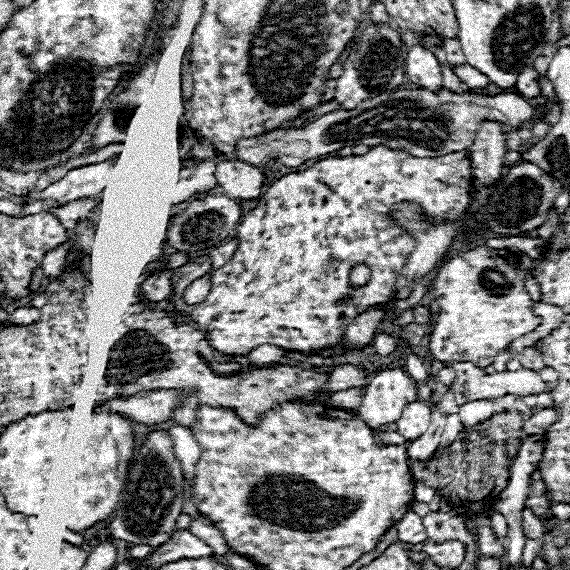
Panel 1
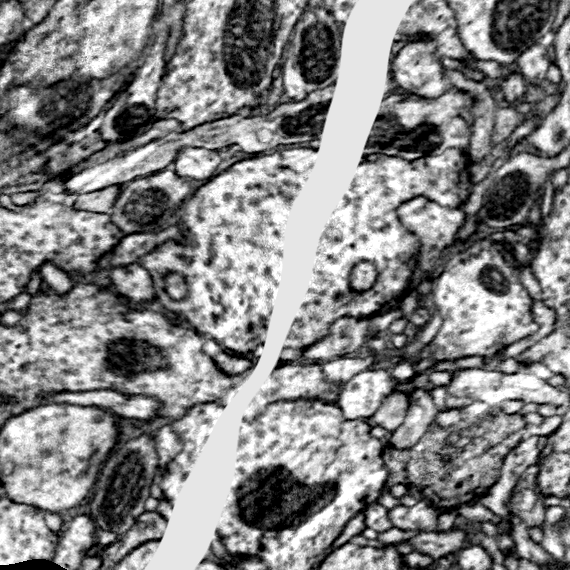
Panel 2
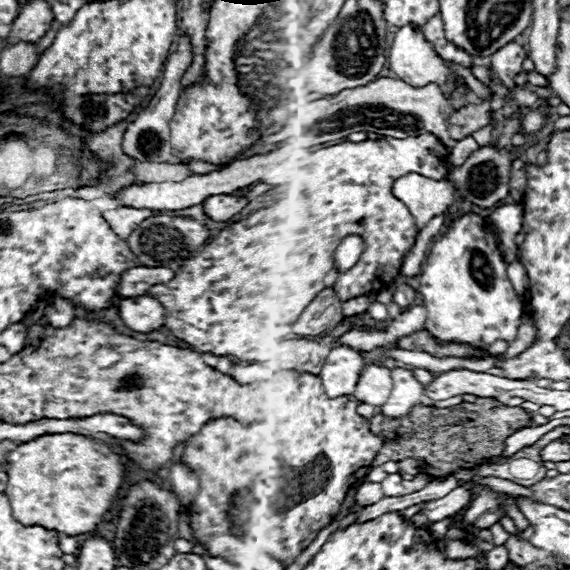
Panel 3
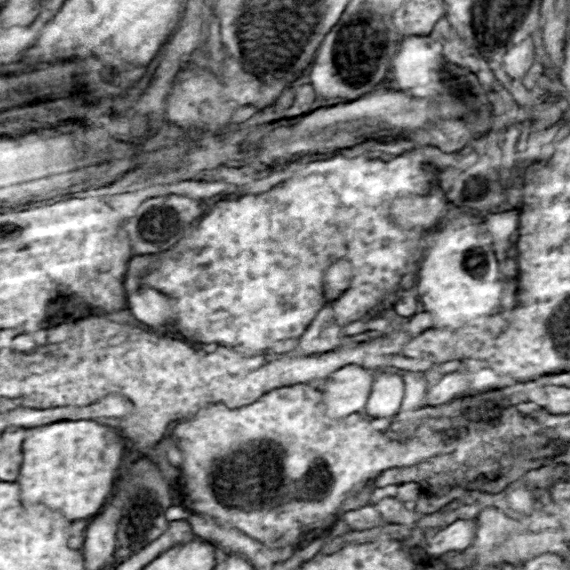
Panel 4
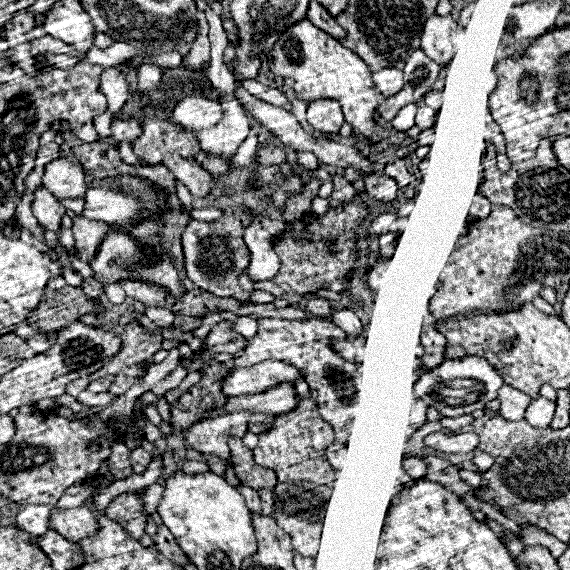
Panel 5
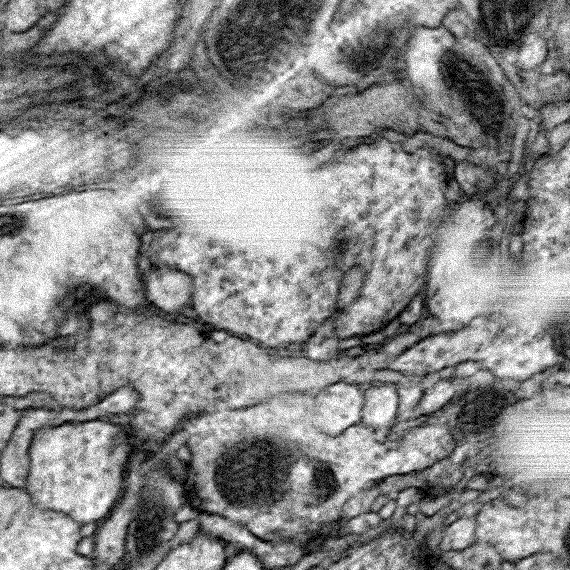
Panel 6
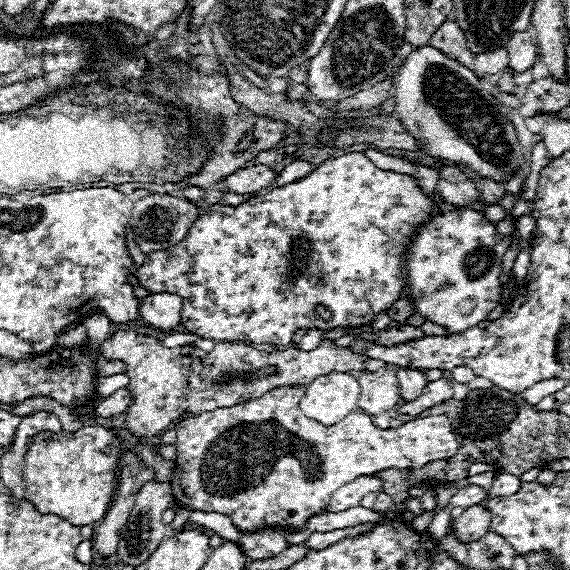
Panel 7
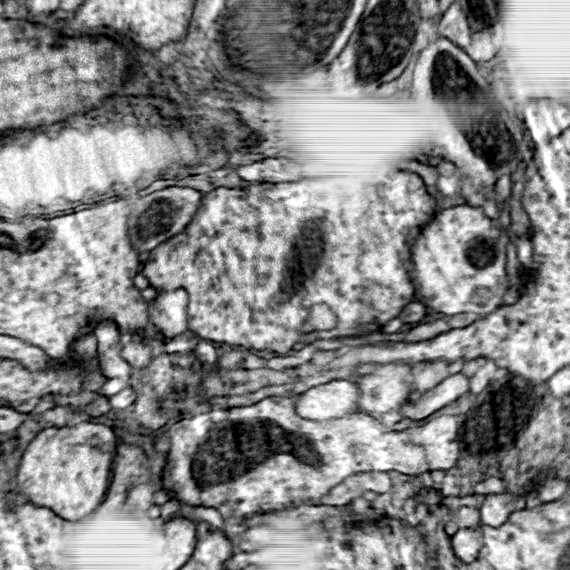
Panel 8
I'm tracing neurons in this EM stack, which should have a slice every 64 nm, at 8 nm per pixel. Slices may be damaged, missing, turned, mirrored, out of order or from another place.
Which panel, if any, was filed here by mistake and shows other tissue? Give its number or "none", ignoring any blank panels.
5

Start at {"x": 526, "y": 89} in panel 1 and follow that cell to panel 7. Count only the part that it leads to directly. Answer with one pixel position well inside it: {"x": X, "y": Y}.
{"x": 522, "y": 51}

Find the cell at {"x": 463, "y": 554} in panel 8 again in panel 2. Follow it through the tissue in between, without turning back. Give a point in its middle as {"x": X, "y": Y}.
{"x": 437, "y": 546}

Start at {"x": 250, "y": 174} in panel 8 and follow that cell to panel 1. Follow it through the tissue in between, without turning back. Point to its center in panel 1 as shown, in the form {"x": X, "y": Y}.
{"x": 238, "y": 180}

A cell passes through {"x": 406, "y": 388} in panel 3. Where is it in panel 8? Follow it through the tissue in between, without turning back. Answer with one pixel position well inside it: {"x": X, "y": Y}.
{"x": 428, "y": 374}

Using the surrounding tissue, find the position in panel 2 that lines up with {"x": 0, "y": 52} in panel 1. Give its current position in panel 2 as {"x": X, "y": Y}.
{"x": 5, "y": 69}

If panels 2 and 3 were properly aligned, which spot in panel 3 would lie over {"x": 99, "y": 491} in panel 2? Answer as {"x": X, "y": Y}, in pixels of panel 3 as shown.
{"x": 115, "y": 525}

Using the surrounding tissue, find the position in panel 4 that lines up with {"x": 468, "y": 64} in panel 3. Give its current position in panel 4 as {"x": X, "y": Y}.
{"x": 475, "y": 69}

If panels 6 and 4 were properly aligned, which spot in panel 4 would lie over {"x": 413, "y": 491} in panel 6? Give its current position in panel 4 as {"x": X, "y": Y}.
{"x": 412, "y": 486}

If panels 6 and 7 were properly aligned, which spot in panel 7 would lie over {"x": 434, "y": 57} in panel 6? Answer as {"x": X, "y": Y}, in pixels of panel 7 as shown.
{"x": 420, "y": 76}

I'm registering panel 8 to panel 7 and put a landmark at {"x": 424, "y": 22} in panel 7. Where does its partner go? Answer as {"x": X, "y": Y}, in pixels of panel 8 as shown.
{"x": 434, "y": 10}

